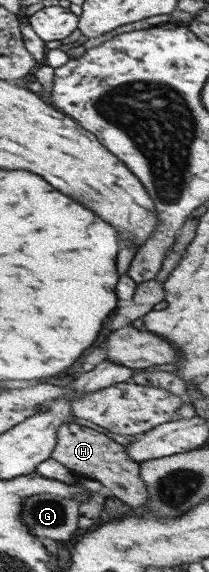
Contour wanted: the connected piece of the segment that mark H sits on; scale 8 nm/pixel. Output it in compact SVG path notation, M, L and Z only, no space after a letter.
M66 423L57 428L56 444L50 453L56 461L77 475L98 481L110 496L118 498L130 508L142 506L147 501L146 487L140 480L138 465L129 459L125 448L92 428L76 423Z

